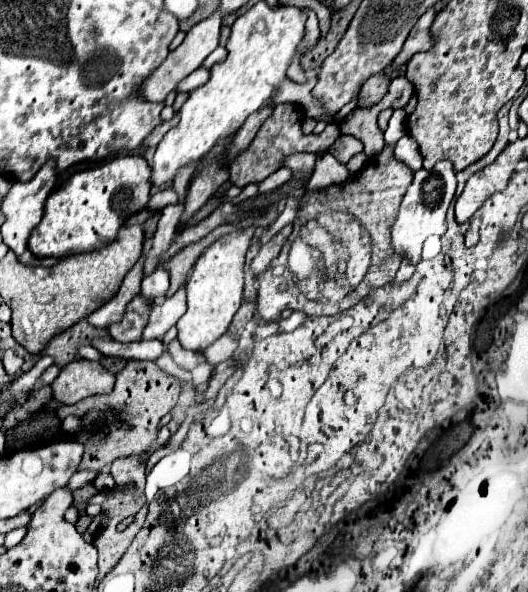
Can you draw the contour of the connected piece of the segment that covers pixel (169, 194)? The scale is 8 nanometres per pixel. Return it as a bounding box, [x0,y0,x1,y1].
[147,185,179,211]

